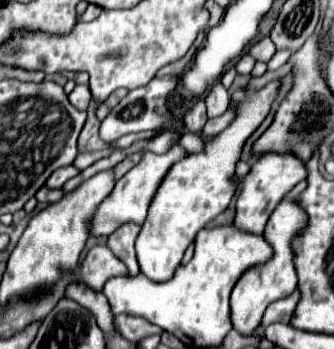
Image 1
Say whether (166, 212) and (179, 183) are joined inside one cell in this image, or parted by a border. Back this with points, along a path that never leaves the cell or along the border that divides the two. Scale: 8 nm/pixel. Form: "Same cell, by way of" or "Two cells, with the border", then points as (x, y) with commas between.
Same cell, by way of (166, 197)

